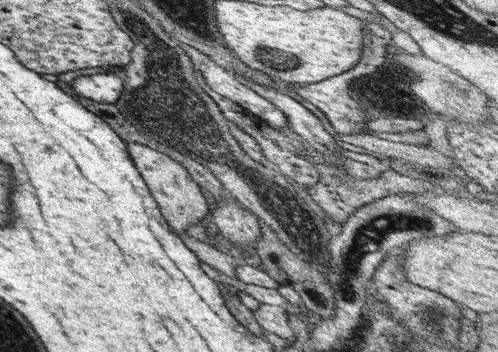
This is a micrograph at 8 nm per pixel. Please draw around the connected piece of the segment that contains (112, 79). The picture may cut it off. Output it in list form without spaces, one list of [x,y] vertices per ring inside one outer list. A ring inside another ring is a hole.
[[[112,72],[80,76],[70,84],[79,96],[102,104],[115,104],[124,90],[122,79]]]

